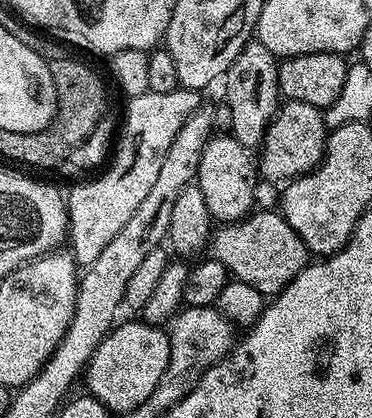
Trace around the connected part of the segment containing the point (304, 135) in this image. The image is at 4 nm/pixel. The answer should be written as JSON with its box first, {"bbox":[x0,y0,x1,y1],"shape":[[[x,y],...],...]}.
{"bbox":[258,100,329,186],"shape":[[[284,100],[276,109],[276,116],[270,122],[264,142],[258,149],[259,179],[269,180],[280,186],[305,172],[311,172],[324,155],[329,131],[324,125],[324,113],[321,109],[309,106],[307,102]]]}

